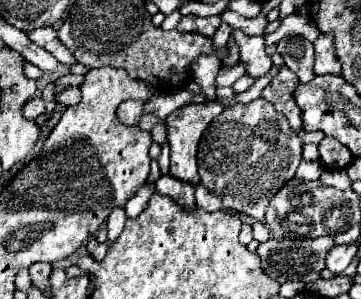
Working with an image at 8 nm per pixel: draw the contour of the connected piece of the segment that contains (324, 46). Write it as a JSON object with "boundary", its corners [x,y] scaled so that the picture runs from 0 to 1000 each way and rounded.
{"boundary":[[[917,110],[884,117],[873,137],[873,244],[878,251],[945,251],[945,211],[928,191]]]}

